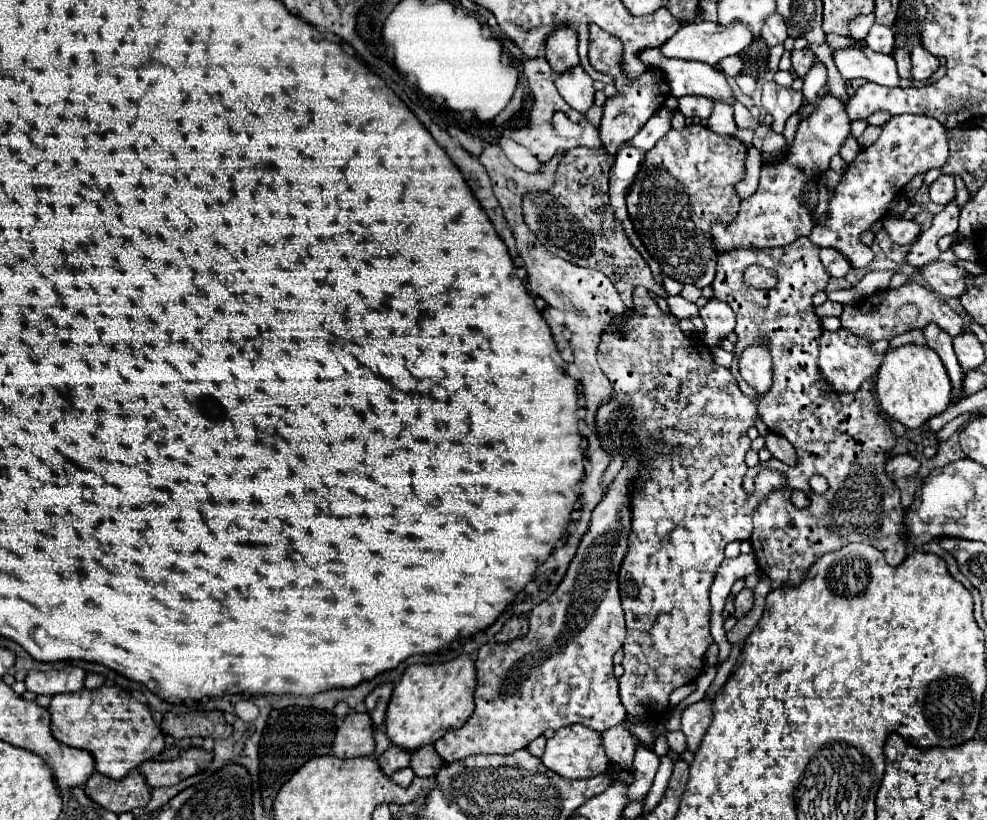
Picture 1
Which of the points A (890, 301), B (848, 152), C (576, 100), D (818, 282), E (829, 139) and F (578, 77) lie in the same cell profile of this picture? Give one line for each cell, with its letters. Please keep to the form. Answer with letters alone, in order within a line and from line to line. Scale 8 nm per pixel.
A
B
C F
D
E

